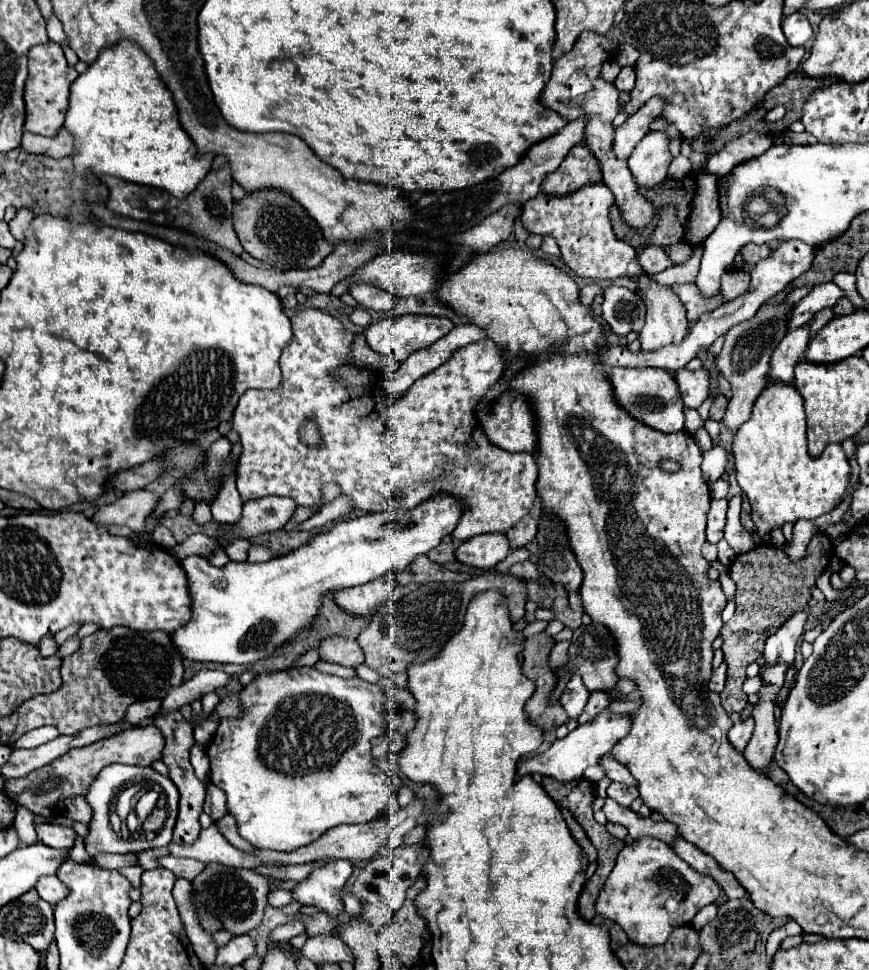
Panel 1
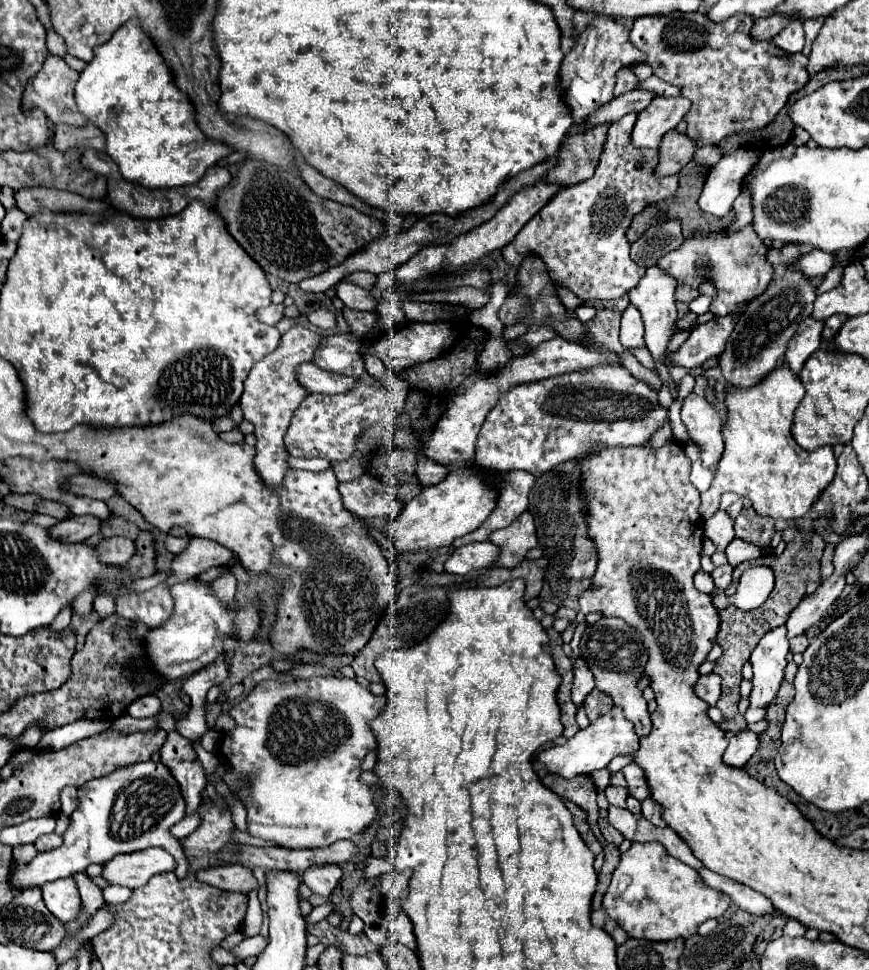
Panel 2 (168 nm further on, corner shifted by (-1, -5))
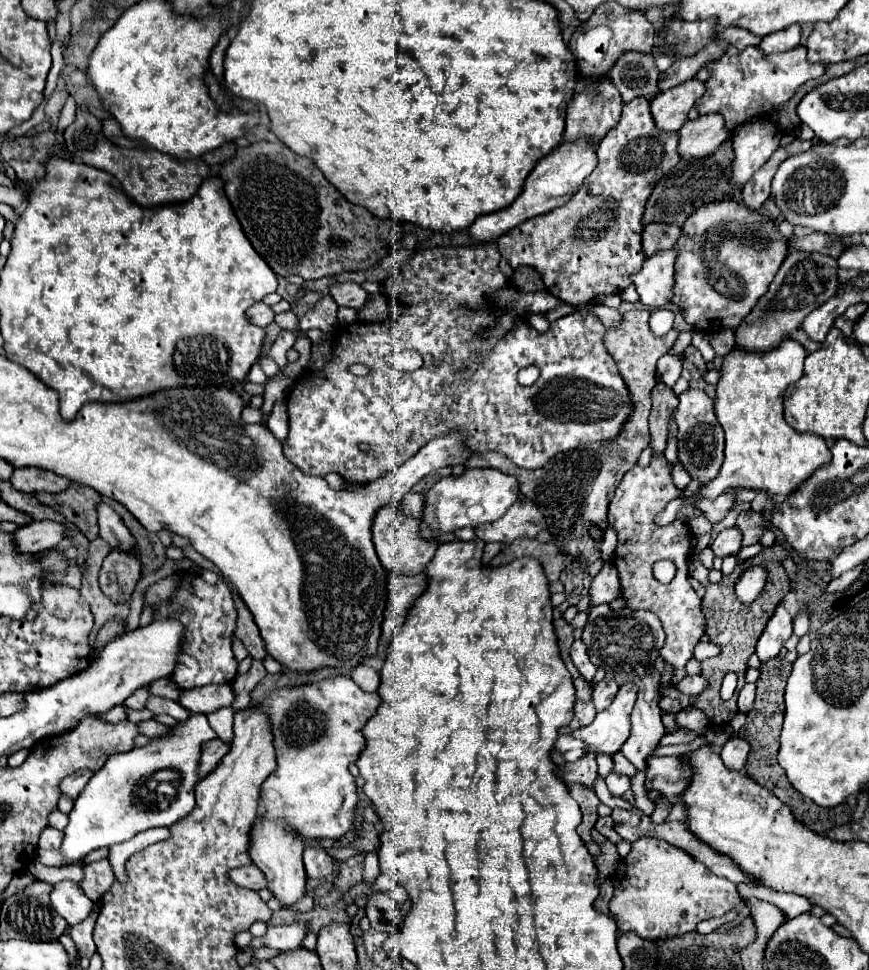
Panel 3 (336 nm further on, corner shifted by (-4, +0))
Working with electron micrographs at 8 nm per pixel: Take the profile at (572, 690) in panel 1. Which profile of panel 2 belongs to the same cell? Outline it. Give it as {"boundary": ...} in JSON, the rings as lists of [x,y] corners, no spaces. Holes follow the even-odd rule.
{"boundary":[[[582,657],[574,661],[574,685],[572,685],[572,701],[580,707],[586,699],[586,695],[594,689],[594,675],[584,663]]]}

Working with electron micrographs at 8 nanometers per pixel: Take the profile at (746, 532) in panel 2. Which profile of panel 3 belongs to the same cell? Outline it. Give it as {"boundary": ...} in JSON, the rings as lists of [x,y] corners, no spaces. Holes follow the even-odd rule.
{"boundary":[[[745,510],[739,514],[737,518],[737,528],[741,530],[743,534],[743,546],[751,546],[751,544],[757,544],[761,540],[761,536],[765,534],[765,528],[767,522],[765,522],[765,516],[761,512],[753,512],[753,510]]]}

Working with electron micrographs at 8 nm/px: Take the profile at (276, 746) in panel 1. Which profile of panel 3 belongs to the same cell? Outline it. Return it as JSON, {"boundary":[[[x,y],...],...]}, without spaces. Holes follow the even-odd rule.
{"boundary":[[[339,674],[315,684],[303,684],[293,688],[275,688],[259,704],[259,710],[269,716],[273,746],[277,752],[277,770],[261,786],[261,806],[265,806],[263,818],[289,822],[301,838],[331,838],[339,840],[353,828],[355,808],[359,804],[355,778],[349,772],[349,762],[357,760],[365,750],[363,726],[375,716],[381,698],[377,692],[361,690],[351,676]]]}

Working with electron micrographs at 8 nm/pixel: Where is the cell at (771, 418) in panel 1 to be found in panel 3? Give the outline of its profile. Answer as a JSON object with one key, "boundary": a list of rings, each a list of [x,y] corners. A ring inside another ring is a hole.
{"boundary":[[[785,340],[779,348],[763,354],[733,348],[725,356],[715,398],[715,414],[725,430],[723,466],[717,478],[699,488],[695,494],[669,502],[665,510],[655,517],[658,526],[673,522],[683,506],[695,508],[697,498],[715,500],[725,492],[725,488],[733,486],[789,496],[805,480],[809,480],[815,470],[831,462],[831,452],[823,438],[815,434],[799,434],[783,418],[785,390],[803,376],[805,356],[805,348],[795,340]]]}

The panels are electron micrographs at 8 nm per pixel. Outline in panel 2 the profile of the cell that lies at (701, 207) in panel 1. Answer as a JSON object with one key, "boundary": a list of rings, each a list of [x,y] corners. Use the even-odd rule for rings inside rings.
{"boundary":[[[738,147],[736,151],[726,153],[706,177],[704,191],[698,199],[700,209],[716,217],[728,215],[734,199],[742,191],[744,177],[752,171],[758,157],[760,151],[752,147]]]}

